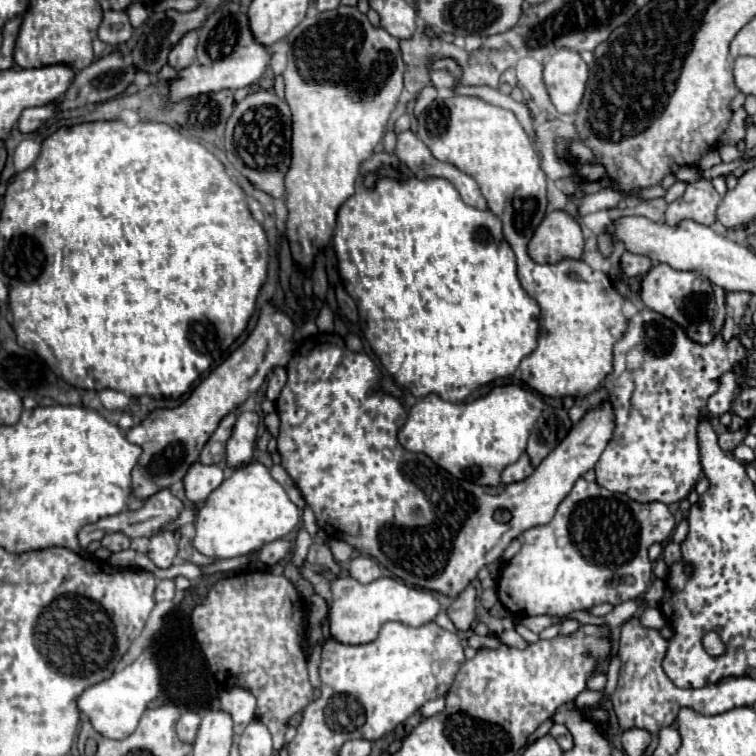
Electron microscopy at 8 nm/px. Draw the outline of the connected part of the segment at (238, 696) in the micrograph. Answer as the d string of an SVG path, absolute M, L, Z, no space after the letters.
M232 687L222 691L220 695L220 709L228 711L234 719L234 731L242 733L250 721L254 721L256 699L250 691L242 687Z

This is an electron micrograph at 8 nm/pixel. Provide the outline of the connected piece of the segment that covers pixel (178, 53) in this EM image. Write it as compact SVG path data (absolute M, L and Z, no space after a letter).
M188 31L188 33L174 45L174 49L170 51L168 63L170 63L174 69L184 69L184 67L188 67L188 65L192 63L192 59L194 59L196 45L198 45L198 33L196 33L196 31Z

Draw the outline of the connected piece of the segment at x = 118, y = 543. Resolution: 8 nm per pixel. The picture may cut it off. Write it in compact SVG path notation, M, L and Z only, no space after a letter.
M110 533L110 535L106 535L106 537L102 539L102 547L110 549L112 553L118 553L118 551L122 551L122 549L128 549L130 543L132 543L132 539L126 537L126 535L122 535L122 533Z

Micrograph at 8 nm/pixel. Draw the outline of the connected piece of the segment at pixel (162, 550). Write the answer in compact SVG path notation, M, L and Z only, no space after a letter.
M160 531L156 535L150 537L150 545L148 545L148 557L154 561L156 567L160 569L168 569L174 561L174 557L178 555L178 543L174 533L170 531Z

